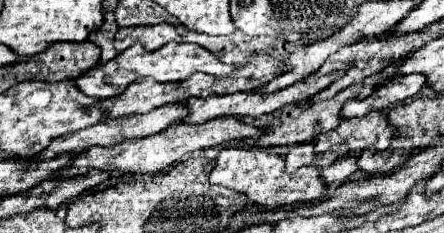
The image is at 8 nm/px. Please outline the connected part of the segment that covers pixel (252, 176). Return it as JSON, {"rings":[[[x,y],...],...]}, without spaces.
{"rings":[[[223,149],[217,157],[217,163],[209,175],[213,185],[223,185],[227,189],[235,189],[245,193],[249,201],[253,201],[259,209],[277,209],[295,203],[309,203],[325,197],[327,185],[319,177],[317,167],[303,167],[295,173],[285,173],[283,157],[267,151],[243,151],[243,149]]]}

